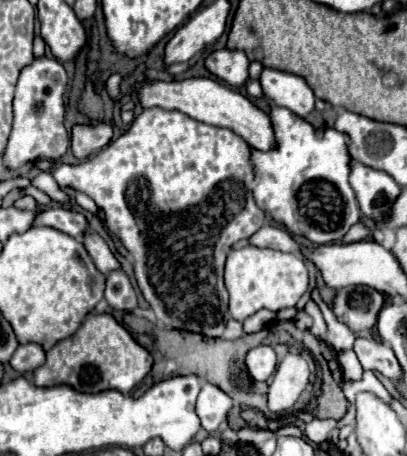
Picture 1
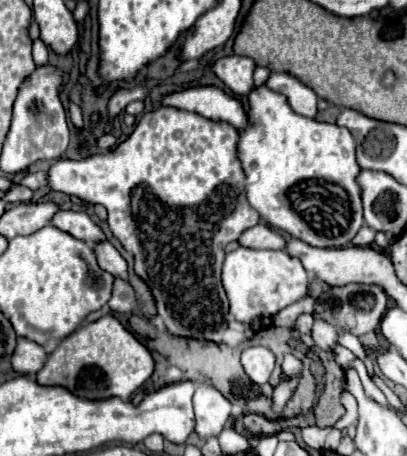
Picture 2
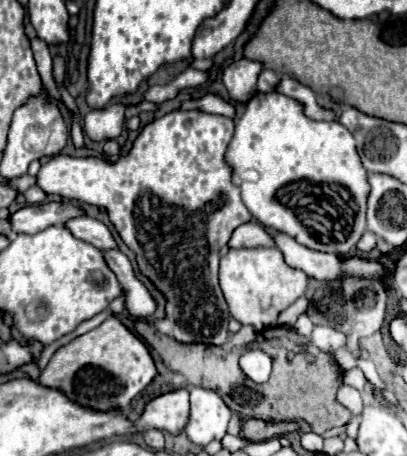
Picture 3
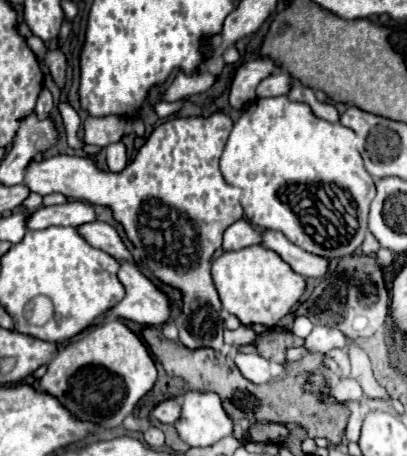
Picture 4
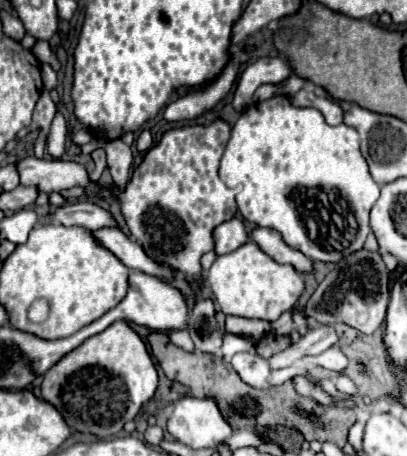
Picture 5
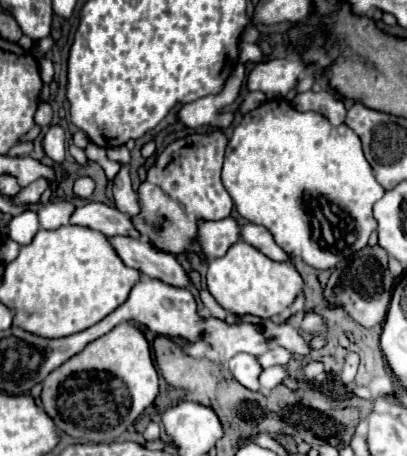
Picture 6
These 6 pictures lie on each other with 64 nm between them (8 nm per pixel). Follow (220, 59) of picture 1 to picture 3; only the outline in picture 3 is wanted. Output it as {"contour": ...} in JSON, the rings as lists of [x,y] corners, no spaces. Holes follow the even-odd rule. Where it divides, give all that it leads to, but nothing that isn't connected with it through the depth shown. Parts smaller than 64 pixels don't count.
{"contour":[[[242,58],[234,62],[234,68],[224,68],[224,84],[234,102],[248,102],[256,94],[256,80],[262,72],[262,62]]]}

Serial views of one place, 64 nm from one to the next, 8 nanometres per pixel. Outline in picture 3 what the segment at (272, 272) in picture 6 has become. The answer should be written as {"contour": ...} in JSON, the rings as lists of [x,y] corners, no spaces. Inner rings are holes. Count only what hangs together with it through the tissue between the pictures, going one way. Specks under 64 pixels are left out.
{"contour":[[[276,248],[228,250],[228,254],[220,260],[218,280],[228,304],[228,312],[240,324],[250,324],[258,332],[274,328],[278,324],[280,312],[284,312],[300,296],[304,296],[308,284],[308,276],[300,270],[290,268],[284,262],[282,252]]]}

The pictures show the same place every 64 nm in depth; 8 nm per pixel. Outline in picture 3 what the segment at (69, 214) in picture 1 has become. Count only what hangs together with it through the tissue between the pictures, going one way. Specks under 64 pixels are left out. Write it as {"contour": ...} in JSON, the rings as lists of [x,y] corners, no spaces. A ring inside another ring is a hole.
{"contour":[[[80,216],[80,218],[74,218],[66,224],[66,228],[80,240],[96,246],[98,250],[112,250],[112,248],[118,248],[110,228],[100,222],[100,220],[94,220],[90,216]]]}

